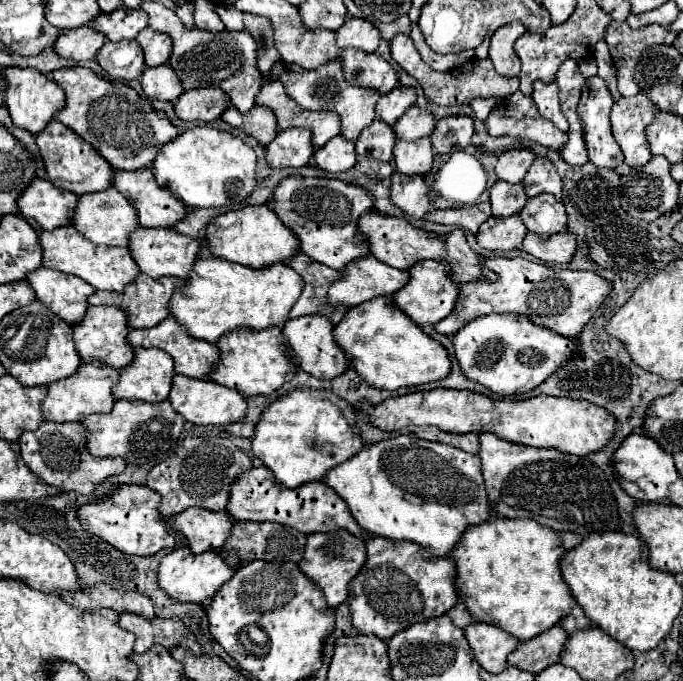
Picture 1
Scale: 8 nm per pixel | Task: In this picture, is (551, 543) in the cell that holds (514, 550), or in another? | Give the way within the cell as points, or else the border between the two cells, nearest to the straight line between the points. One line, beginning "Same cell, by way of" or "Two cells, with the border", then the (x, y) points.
Same cell, by way of (536, 546)

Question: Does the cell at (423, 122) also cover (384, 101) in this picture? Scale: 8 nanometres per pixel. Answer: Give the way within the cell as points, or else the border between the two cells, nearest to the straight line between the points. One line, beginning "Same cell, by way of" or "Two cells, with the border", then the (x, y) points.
Two cells, with the border (393, 127), (393, 124), (395, 124), (395, 122), (411, 106), (415, 105)

